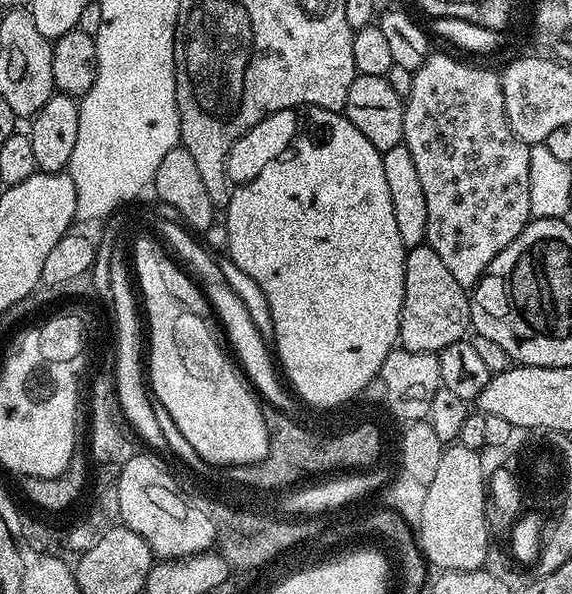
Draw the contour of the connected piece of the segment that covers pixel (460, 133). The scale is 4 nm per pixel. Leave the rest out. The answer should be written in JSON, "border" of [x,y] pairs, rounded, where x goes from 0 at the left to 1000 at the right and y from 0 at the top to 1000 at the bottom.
{"border":[[[750,89],[741,106],[724,118],[722,148],[708,160],[703,244],[712,246],[715,263],[722,263],[722,278],[729,281],[729,296],[736,301],[736,316],[743,323],[743,352],[750,355],[745,412],[753,414],[757,424],[764,424],[764,431],[771,431],[778,451],[785,451],[785,458],[792,465],[792,471],[799,471],[799,478],[806,478],[813,485],[829,485],[837,476],[837,468],[855,451],[858,439],[883,418],[890,418],[890,411],[897,411],[897,404],[904,404],[904,397],[911,397],[911,391],[923,374],[930,372],[925,350],[925,256],[928,246],[906,232],[883,195],[883,172],[876,155],[872,125],[867,120],[850,118],[844,111],[822,111],[816,104],[801,104],[799,99],[787,98],[781,91]]]}

